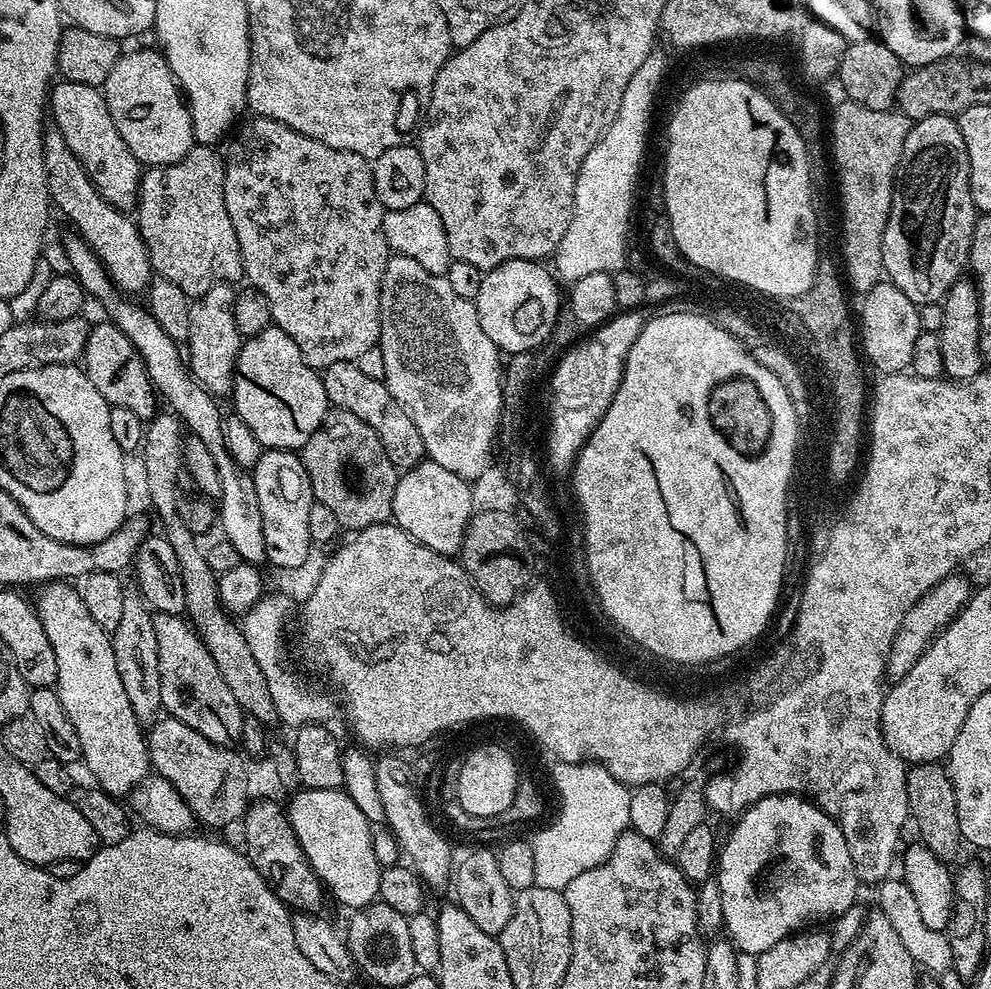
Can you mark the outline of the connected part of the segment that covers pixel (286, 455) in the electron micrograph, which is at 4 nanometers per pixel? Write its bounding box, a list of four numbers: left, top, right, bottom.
[251,448,314,568]

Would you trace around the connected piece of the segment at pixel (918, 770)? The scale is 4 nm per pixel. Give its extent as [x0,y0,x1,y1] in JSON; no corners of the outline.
[907,763,962,862]

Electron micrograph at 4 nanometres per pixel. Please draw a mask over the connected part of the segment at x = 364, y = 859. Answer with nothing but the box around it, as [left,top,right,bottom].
[286,788,381,910]

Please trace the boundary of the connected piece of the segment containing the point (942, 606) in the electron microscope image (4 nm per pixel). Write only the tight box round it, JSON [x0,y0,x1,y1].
[886,574,973,681]

